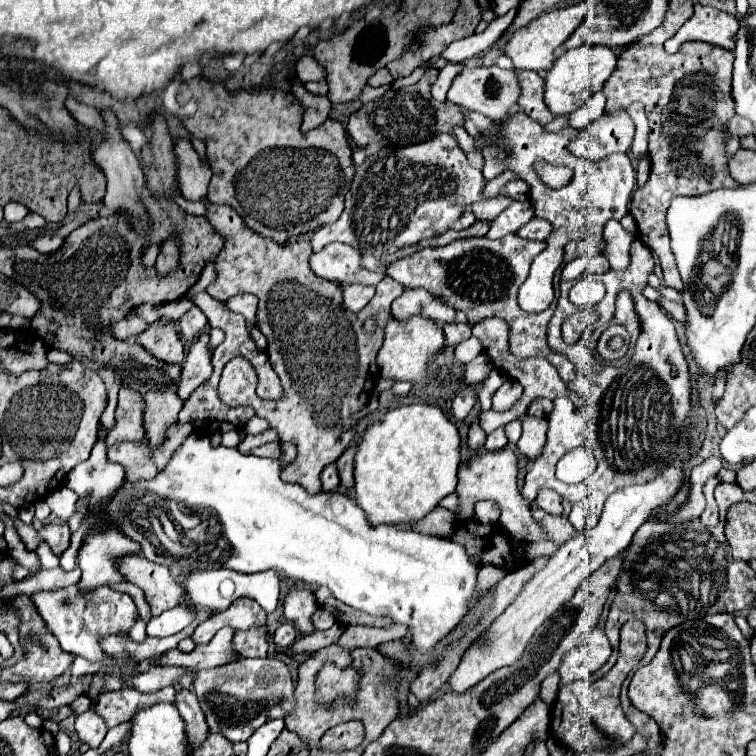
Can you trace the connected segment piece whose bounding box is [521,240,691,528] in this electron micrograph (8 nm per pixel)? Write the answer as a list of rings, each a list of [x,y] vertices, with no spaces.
[[[635,240],[631,244],[631,266],[627,270],[623,272],[611,270],[599,275],[583,273],[581,276],[582,278],[591,276],[595,282],[603,282],[607,288],[605,298],[597,306],[583,306],[583,310],[591,308],[597,314],[597,318],[591,324],[598,324],[599,327],[608,322],[615,313],[615,292],[619,292],[619,288],[627,288],[635,296],[635,310],[639,312],[639,320],[643,322],[643,334],[639,336],[635,354],[627,364],[623,364],[621,368],[601,370],[597,376],[599,380],[595,376],[591,378],[591,396],[587,400],[589,424],[587,424],[587,436],[583,440],[583,446],[587,446],[597,460],[597,468],[591,474],[591,478],[579,484],[559,482],[555,478],[555,464],[575,444],[565,440],[561,442],[559,436],[547,436],[545,448],[539,460],[533,462],[531,470],[527,472],[525,486],[521,490],[523,496],[535,496],[535,492],[545,486],[557,490],[571,504],[579,502],[583,506],[589,506],[587,528],[597,526],[599,516],[603,512],[603,504],[615,490],[653,480],[671,462],[671,448],[677,446],[677,440],[681,438],[683,420],[685,420],[683,414],[691,412],[689,366],[681,350],[679,338],[675,334],[675,324],[671,318],[667,318],[665,310],[657,302],[651,302],[643,296],[643,288],[647,286],[647,278],[653,270],[655,270],[655,260],[651,250],[641,240]]]

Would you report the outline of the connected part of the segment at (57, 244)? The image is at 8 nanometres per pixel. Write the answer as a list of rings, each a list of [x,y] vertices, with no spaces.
[[[41,236],[41,238],[37,238],[37,240],[31,242],[31,246],[37,252],[43,252],[43,254],[57,252],[61,248],[61,244],[63,244],[63,238],[59,238],[59,236]]]

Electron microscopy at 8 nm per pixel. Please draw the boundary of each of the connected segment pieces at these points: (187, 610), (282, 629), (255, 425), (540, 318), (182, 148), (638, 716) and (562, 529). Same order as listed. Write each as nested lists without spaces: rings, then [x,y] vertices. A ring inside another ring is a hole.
[[[179,604],[173,610],[167,610],[167,612],[159,614],[159,616],[153,616],[151,622],[147,624],[147,634],[157,636],[157,638],[177,634],[179,630],[183,630],[185,626],[189,626],[195,620],[197,612],[199,610],[195,606]]]
[[[281,624],[279,628],[277,628],[277,644],[281,644],[281,646],[289,646],[291,642],[293,642],[293,638],[295,638],[295,626],[293,624]]]
[[[259,416],[251,418],[251,420],[245,424],[245,432],[247,432],[247,434],[261,434],[261,432],[267,430],[267,428],[269,428],[269,424],[267,424],[263,418],[259,418]]]
[[[517,234],[503,236],[499,240],[483,238],[459,238],[447,246],[421,248],[413,256],[391,262],[387,274],[393,276],[405,288],[423,288],[433,296],[441,298],[453,310],[459,310],[467,316],[469,324],[477,324],[489,316],[499,316],[509,324],[509,340],[511,352],[527,358],[527,356],[545,356],[555,362],[555,368],[565,384],[575,380],[575,364],[563,354],[551,350],[547,344],[547,326],[551,320],[551,310],[529,314],[523,312],[517,304],[519,286],[525,282],[529,274],[529,266],[537,254],[547,248],[547,242],[531,242],[523,240]]]
[[[179,138],[175,142],[175,154],[181,196],[189,202],[207,200],[207,186],[211,180],[211,168],[207,160],[201,160],[191,142],[185,138]]]
[[[631,672],[630,675],[628,675],[624,681],[624,686],[621,689],[621,708],[625,710],[625,716],[635,724],[637,732],[649,736],[651,740],[657,740],[657,738],[659,738],[659,726],[657,726],[657,722],[655,722],[651,716],[639,712],[639,710],[631,704],[631,700],[629,700],[628,687],[633,675],[634,672]]]
[[[547,514],[541,524],[545,526],[549,538],[555,542],[555,544],[563,544],[565,540],[569,540],[571,536],[577,534],[577,530],[571,526],[571,522],[567,520],[567,516],[553,516],[553,514]]]

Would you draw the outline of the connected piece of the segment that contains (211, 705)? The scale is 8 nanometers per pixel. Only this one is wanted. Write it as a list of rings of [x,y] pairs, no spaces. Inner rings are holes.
[[[241,658],[225,666],[197,670],[193,692],[199,698],[201,710],[211,732],[219,732],[231,742],[245,742],[265,722],[285,718],[295,708],[293,676],[289,666],[275,658]]]

